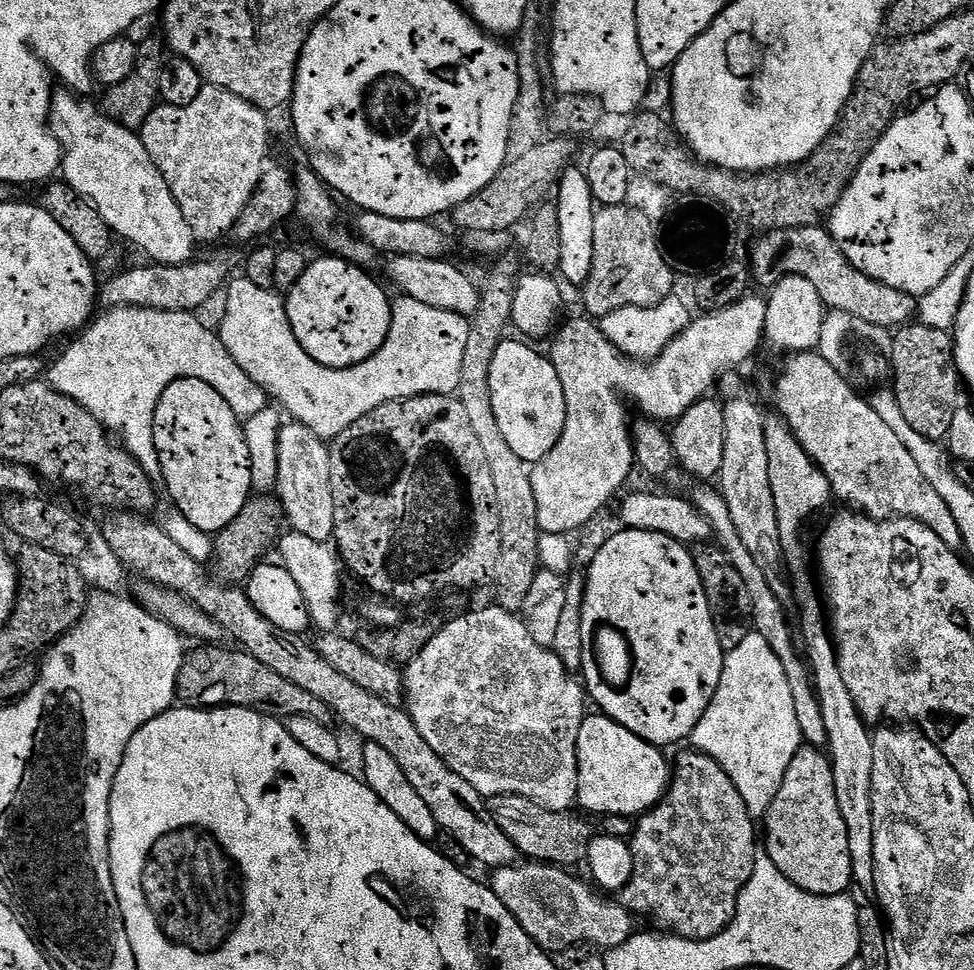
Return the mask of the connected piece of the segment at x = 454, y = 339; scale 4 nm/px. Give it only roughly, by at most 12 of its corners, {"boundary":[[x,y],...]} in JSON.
{"boundary":[[227,285],[220,341],[325,442],[386,402],[451,396],[470,320],[397,295],[390,334],[327,368],[279,291]]}

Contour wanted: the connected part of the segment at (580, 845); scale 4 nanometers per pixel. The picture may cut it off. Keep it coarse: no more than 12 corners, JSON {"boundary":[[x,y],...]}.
{"boundary":[[489,796],[492,821],[521,857],[565,870],[588,858],[594,829],[575,811]]}

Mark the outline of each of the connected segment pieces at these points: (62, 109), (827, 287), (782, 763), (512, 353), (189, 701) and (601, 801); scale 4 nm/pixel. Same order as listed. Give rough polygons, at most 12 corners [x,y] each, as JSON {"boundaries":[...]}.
{"boundaries":[[[52,97],[62,176],[149,261],[186,264],[190,222],[133,129]],[[827,227],[763,233],[755,283],[813,283],[825,309],[899,330],[917,297],[882,286]],[[755,630],[690,740],[768,815],[802,746],[786,670]],[[503,339],[490,397],[522,460],[546,458],[566,426],[551,359]],[[196,646],[178,674],[189,708],[249,708],[331,725],[326,702],[249,652]],[[603,714],[578,732],[585,813],[639,818],[670,760]]]}

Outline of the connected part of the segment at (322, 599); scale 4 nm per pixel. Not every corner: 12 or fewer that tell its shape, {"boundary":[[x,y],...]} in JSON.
{"boundary":[[289,531],[279,563],[320,632],[340,628],[342,561],[328,544]]}

